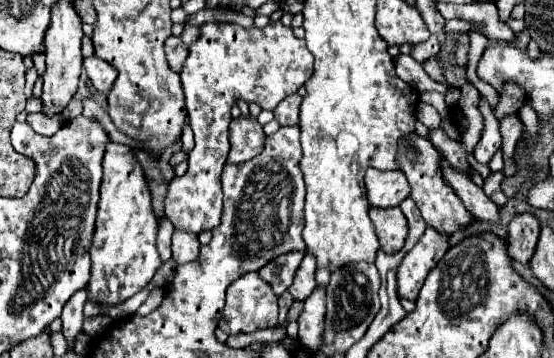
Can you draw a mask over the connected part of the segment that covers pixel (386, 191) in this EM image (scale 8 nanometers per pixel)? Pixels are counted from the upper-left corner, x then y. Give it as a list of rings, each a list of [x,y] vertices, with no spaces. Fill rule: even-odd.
[[[375,170],[365,174],[365,188],[371,206],[389,208],[399,206],[409,196],[409,182],[401,170]]]

